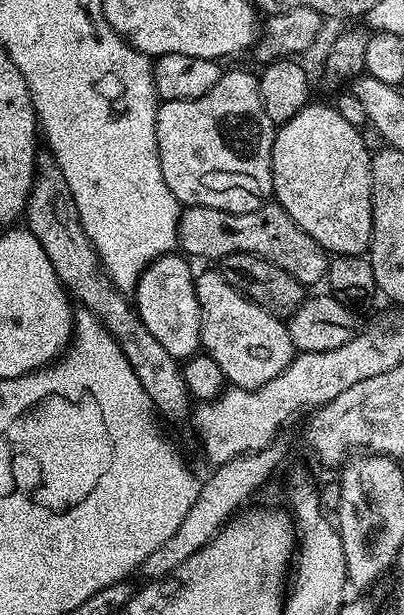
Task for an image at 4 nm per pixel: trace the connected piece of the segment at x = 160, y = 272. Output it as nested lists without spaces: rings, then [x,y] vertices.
[[[172,252],[154,258],[139,275],[139,283],[133,291],[133,305],[139,312],[139,319],[153,332],[156,340],[161,340],[165,352],[180,360],[191,358],[200,353],[202,308],[197,304],[195,274],[192,263],[182,253]]]

